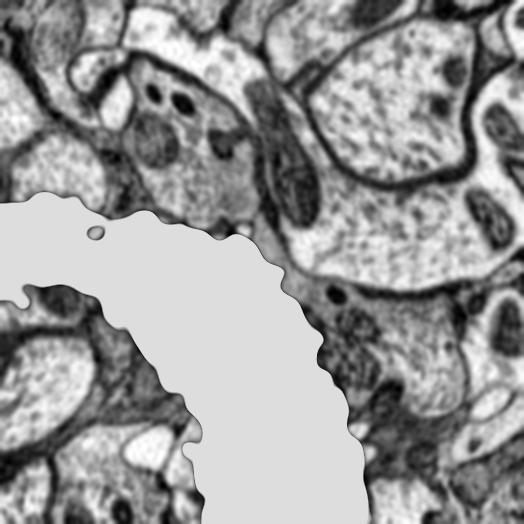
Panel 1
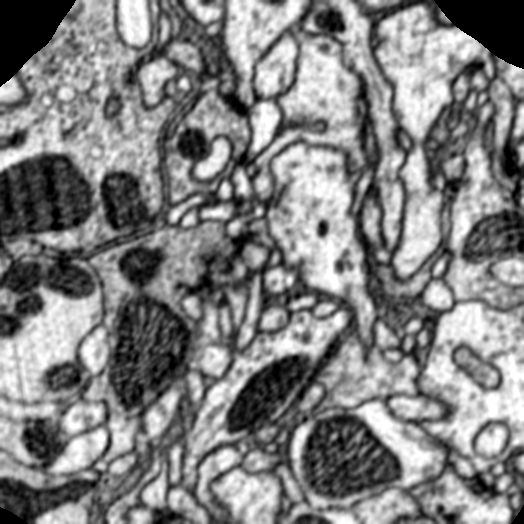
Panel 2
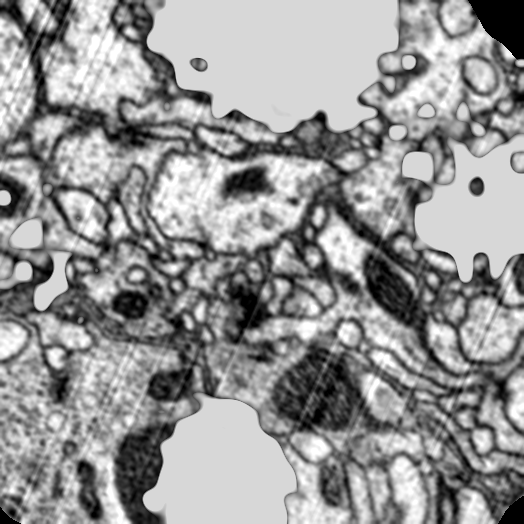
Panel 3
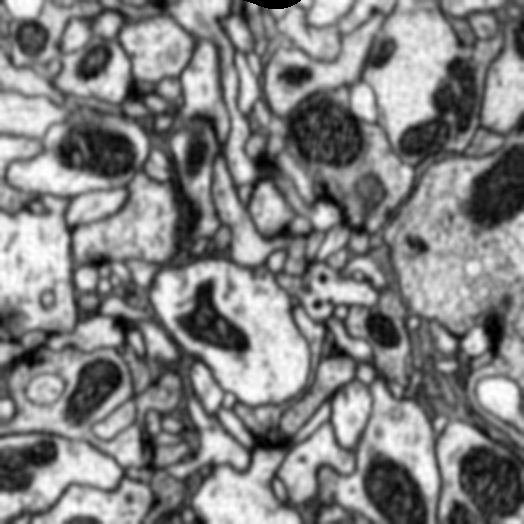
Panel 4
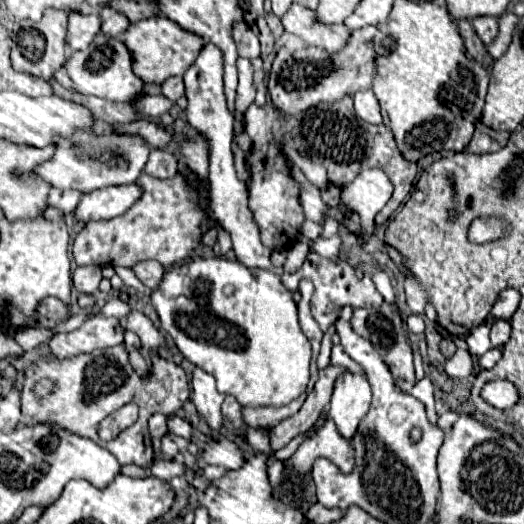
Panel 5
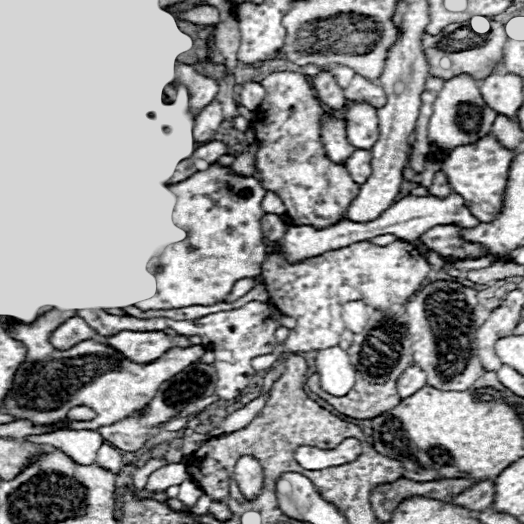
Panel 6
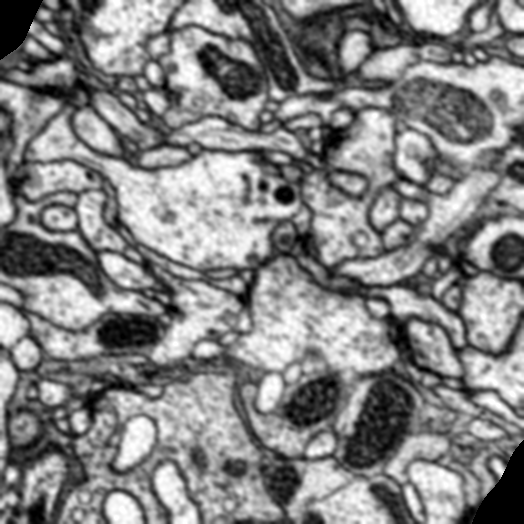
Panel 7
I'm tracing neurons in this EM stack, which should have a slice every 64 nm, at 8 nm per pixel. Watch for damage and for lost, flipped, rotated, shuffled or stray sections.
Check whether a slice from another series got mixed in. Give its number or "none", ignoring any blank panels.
1

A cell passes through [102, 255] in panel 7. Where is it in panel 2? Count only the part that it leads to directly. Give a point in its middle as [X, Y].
[273, 73]

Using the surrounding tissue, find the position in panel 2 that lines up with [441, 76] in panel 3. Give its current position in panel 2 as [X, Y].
[481, 399]

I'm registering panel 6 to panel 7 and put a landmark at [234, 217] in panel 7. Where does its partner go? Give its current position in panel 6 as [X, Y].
[214, 239]

